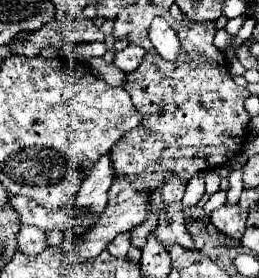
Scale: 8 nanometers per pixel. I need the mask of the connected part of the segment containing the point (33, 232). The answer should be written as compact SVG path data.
M23 224L17 236L17 242L23 254L41 254L47 248L47 234L35 226Z

